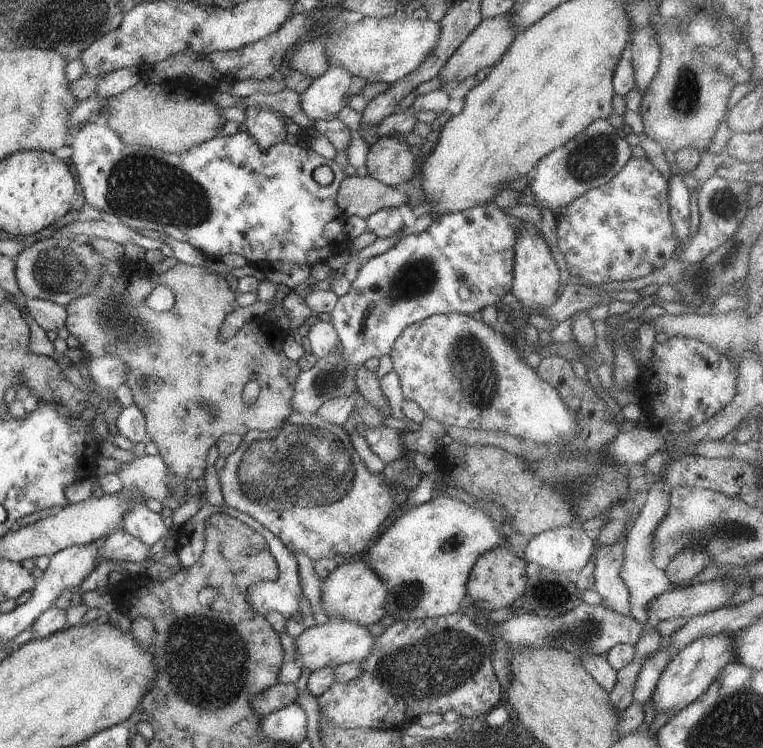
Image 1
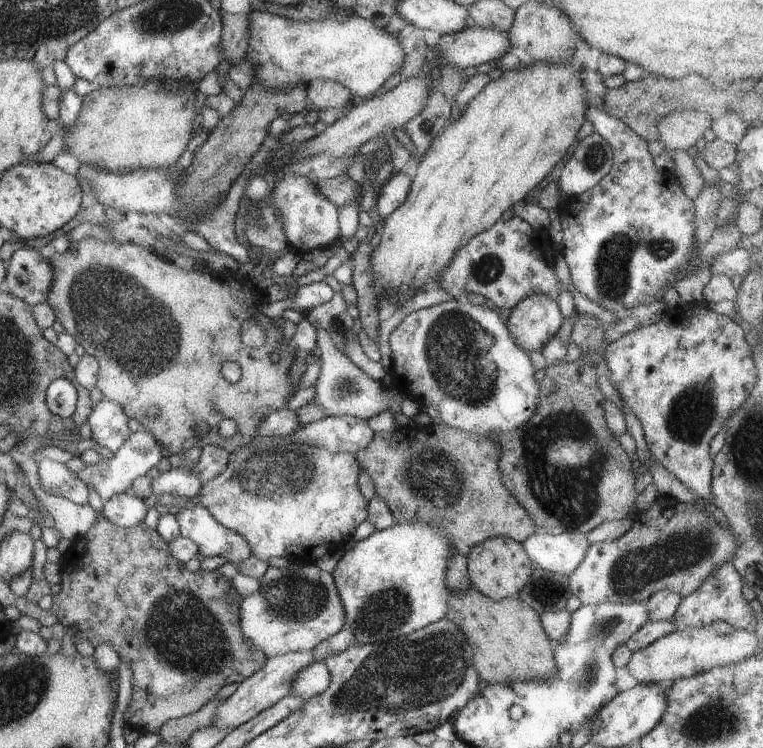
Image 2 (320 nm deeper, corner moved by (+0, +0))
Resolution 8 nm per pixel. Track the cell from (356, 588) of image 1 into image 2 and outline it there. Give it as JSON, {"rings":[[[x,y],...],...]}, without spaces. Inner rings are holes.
{"rings":[[[301,564],[295,571],[266,572],[259,581],[260,589],[242,598],[239,606],[241,633],[252,649],[258,649],[268,657],[294,651],[311,651],[317,644],[342,630],[345,610],[332,573],[321,570],[316,564]]]}

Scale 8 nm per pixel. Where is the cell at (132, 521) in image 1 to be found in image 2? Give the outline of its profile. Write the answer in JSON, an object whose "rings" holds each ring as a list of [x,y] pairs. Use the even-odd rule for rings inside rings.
{"rings":[[[122,493],[104,502],[100,514],[117,527],[133,527],[144,520],[147,511],[143,499]]]}

